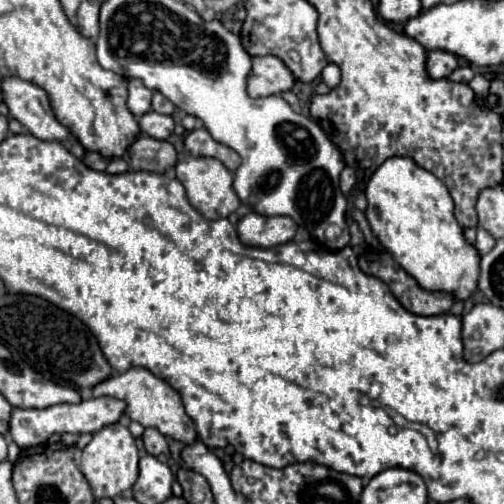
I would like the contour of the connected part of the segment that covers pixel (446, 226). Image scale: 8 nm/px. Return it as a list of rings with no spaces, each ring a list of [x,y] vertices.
[[[390,157],[372,173],[364,191],[368,199],[364,213],[372,233],[420,287],[446,291],[456,299],[468,299],[476,291],[480,255],[476,247],[464,241],[462,227],[452,213],[452,197],[442,181],[414,165],[410,157]]]

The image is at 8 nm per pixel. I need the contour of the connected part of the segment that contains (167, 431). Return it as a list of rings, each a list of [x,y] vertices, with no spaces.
[[[132,367],[126,373],[114,373],[106,381],[98,383],[92,389],[92,393],[94,393],[94,397],[108,395],[108,397],[116,397],[116,399],[126,401],[128,403],[126,417],[130,417],[132,421],[138,421],[144,427],[154,427],[154,429],[158,429],[166,437],[172,437],[172,439],[176,439],[180,443],[186,443],[186,445],[192,445],[198,439],[194,421],[190,421],[190,417],[186,415],[186,409],[182,405],[180,393],[176,389],[172,389],[160,377],[152,375],[148,369]]]

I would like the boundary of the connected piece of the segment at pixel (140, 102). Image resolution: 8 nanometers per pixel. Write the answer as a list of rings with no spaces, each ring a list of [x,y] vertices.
[[[130,79],[128,81],[128,109],[136,119],[140,119],[144,113],[150,111],[150,101],[152,101],[152,89],[144,87],[142,81]]]

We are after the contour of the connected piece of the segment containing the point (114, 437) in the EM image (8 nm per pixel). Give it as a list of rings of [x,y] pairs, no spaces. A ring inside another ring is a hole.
[[[114,423],[102,427],[92,435],[92,441],[82,451],[82,475],[88,479],[94,497],[118,497],[122,491],[130,489],[136,483],[139,474],[139,451],[136,440],[124,423]]]

